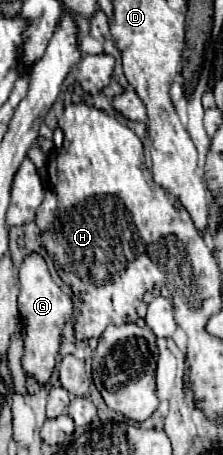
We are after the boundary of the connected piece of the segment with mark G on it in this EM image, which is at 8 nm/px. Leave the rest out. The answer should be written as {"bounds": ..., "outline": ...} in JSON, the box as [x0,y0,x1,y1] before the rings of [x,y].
{"bounds":[19,252,73,386],"outline":[[[33,252],[27,254],[19,266],[19,314],[27,324],[25,336],[25,354],[23,354],[23,368],[29,376],[33,376],[41,386],[45,386],[53,374],[59,348],[61,348],[61,334],[65,324],[71,320],[73,314],[73,300],[67,296],[51,278],[51,272],[41,254]]]}

